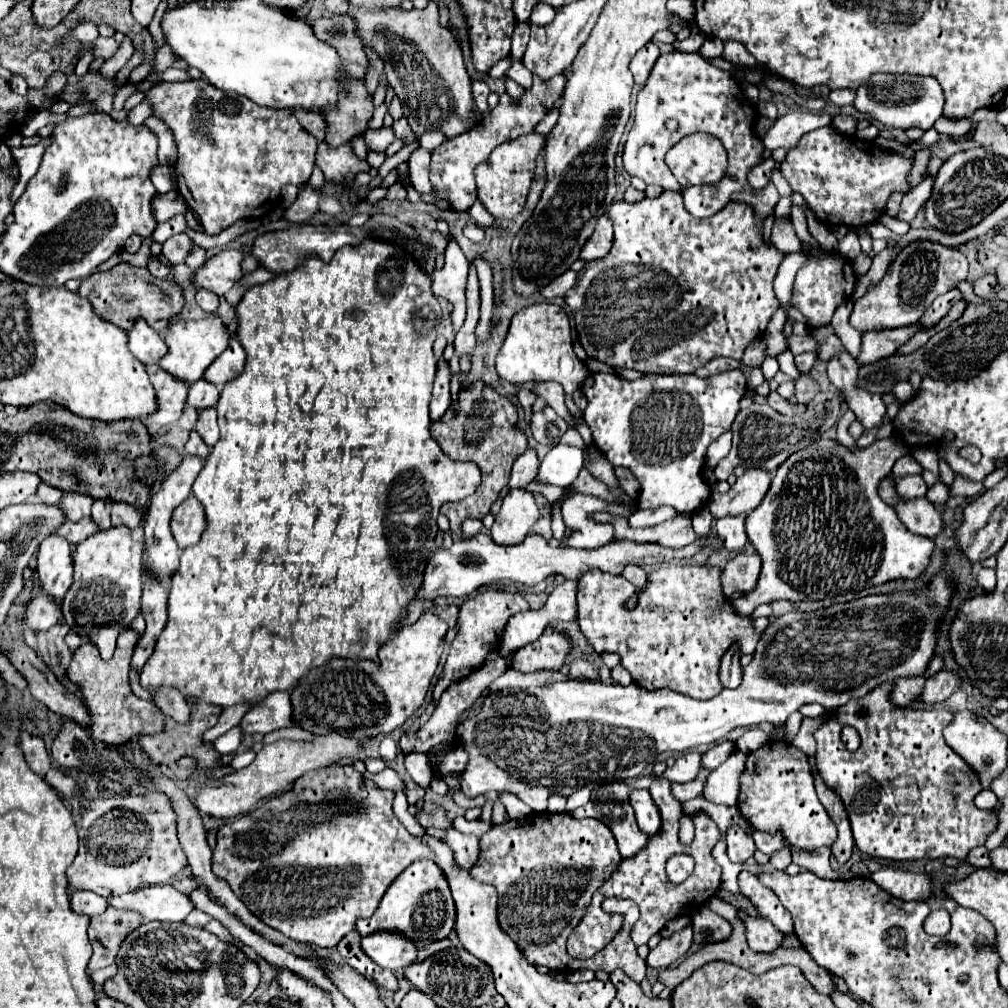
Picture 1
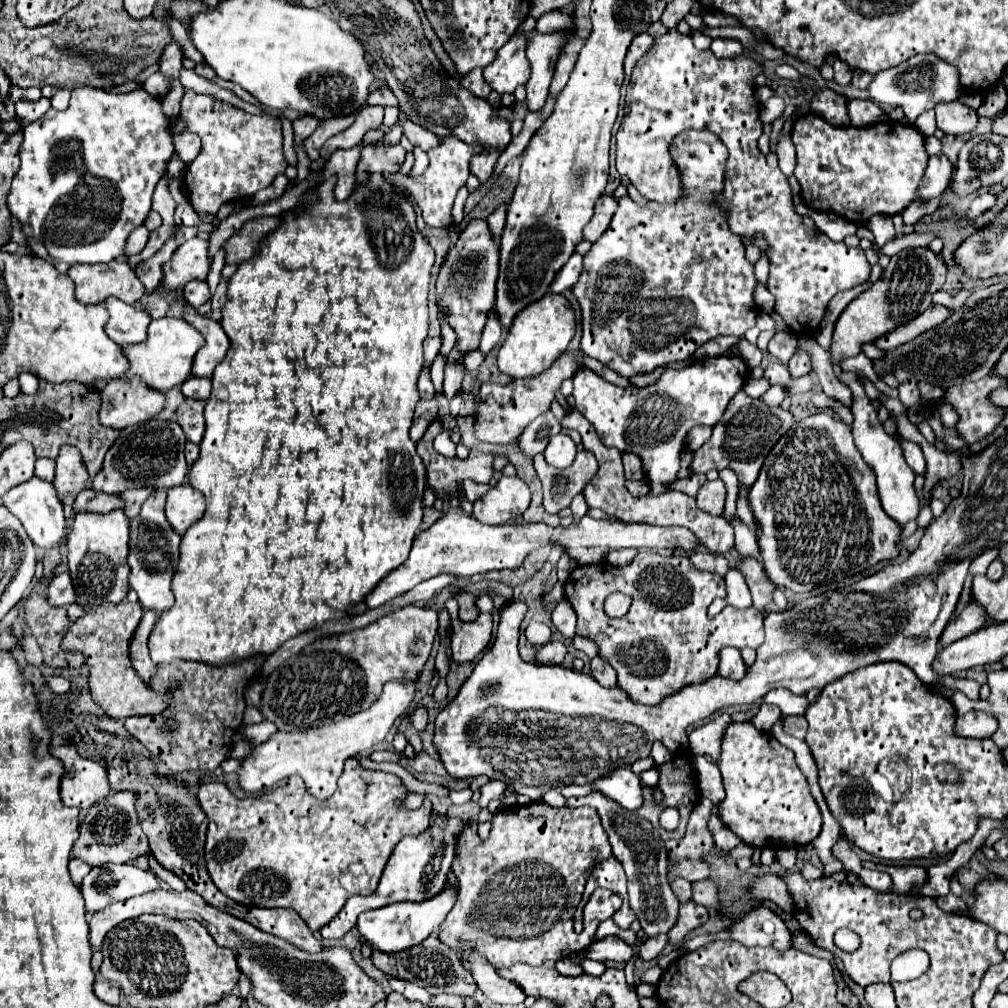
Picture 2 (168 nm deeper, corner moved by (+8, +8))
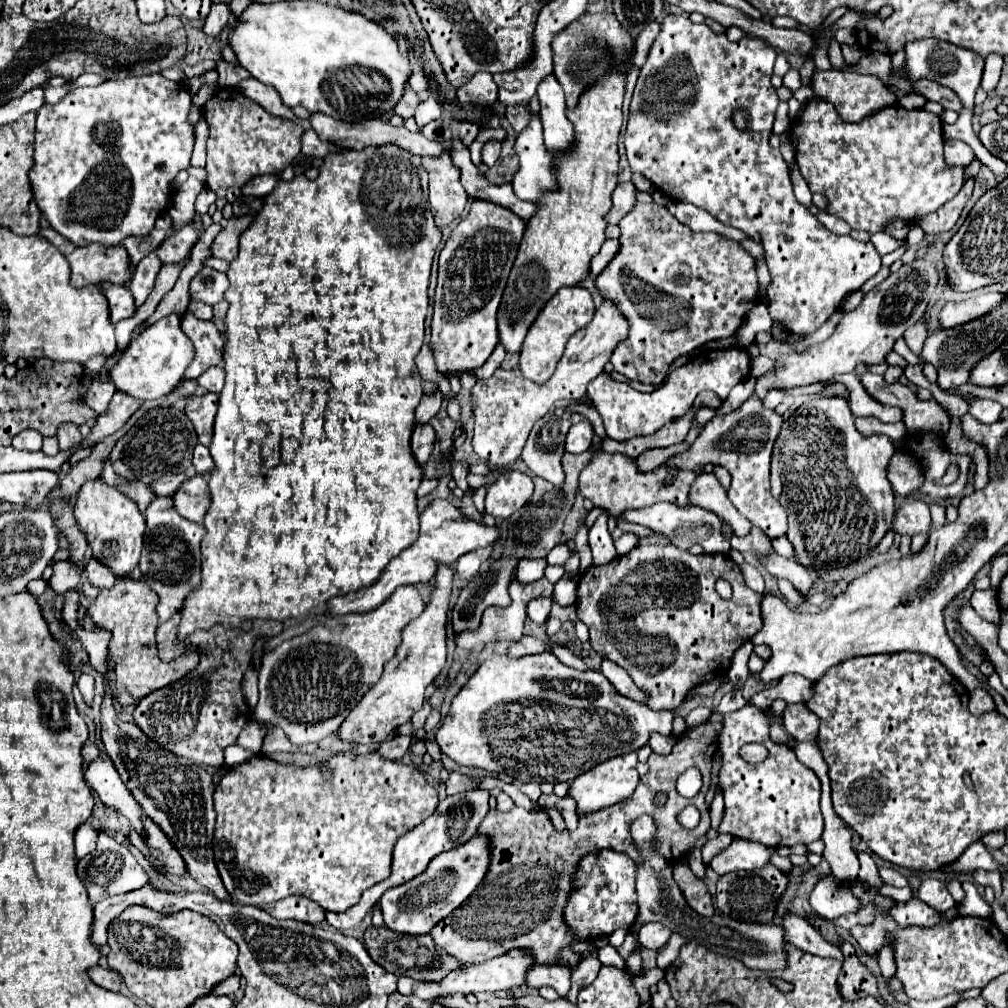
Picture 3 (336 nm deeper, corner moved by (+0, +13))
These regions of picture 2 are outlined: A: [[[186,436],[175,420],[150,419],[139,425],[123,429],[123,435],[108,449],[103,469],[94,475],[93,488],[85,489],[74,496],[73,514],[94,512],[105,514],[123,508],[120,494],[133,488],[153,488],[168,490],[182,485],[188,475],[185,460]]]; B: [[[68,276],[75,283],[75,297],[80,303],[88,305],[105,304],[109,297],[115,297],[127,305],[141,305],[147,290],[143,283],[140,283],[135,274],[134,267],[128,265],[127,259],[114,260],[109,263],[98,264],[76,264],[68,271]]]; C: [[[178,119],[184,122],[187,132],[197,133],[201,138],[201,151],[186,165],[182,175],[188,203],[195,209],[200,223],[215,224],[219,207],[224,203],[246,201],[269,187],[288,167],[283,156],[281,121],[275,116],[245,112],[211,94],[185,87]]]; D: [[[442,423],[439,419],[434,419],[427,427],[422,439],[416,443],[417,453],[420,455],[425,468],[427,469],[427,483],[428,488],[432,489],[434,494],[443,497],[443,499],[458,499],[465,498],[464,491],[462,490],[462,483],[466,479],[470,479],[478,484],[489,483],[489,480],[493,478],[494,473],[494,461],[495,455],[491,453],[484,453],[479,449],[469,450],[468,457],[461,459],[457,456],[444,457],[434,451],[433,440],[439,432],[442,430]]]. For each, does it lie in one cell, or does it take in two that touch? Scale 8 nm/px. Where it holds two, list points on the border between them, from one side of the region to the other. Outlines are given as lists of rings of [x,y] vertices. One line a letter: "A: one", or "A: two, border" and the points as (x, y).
A: two, border (92, 490), (106, 492), (119, 494)
B: one
C: one
D: one

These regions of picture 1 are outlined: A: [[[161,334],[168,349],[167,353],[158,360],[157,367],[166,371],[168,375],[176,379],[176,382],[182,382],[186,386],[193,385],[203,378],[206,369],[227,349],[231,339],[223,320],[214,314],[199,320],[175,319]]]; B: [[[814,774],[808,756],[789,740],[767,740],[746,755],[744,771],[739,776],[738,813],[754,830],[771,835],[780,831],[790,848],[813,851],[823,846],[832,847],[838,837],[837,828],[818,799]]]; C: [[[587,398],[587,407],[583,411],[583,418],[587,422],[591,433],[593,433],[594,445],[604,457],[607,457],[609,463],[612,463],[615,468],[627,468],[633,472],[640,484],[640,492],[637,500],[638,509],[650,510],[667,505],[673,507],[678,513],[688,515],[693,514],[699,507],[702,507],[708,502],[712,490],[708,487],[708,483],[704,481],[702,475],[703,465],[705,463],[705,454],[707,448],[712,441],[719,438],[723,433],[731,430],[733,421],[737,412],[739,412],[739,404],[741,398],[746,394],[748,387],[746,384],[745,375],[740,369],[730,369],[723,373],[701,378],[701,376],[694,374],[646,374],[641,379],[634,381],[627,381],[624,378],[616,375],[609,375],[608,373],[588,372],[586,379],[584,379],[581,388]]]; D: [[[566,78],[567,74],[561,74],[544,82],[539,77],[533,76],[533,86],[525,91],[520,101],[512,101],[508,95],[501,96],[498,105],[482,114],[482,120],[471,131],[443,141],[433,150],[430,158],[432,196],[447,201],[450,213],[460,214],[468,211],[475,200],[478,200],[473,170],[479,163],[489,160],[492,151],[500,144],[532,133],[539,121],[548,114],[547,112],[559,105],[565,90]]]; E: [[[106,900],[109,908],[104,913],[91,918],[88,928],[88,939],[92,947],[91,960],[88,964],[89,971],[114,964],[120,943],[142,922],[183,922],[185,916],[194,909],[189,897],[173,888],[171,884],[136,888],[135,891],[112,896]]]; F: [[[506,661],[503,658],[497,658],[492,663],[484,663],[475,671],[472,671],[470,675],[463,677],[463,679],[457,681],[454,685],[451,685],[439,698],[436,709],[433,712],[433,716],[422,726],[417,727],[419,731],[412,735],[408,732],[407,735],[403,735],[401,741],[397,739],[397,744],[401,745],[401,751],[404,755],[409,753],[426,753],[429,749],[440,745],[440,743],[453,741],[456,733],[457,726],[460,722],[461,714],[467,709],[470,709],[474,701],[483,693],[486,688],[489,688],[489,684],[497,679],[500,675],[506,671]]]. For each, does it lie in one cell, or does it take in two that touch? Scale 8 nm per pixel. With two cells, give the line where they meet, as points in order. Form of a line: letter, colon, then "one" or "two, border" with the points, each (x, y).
A: one
B: one
C: one
D: one
E: two, border (109, 907), (131, 910), (137, 913), (144, 921)
F: one

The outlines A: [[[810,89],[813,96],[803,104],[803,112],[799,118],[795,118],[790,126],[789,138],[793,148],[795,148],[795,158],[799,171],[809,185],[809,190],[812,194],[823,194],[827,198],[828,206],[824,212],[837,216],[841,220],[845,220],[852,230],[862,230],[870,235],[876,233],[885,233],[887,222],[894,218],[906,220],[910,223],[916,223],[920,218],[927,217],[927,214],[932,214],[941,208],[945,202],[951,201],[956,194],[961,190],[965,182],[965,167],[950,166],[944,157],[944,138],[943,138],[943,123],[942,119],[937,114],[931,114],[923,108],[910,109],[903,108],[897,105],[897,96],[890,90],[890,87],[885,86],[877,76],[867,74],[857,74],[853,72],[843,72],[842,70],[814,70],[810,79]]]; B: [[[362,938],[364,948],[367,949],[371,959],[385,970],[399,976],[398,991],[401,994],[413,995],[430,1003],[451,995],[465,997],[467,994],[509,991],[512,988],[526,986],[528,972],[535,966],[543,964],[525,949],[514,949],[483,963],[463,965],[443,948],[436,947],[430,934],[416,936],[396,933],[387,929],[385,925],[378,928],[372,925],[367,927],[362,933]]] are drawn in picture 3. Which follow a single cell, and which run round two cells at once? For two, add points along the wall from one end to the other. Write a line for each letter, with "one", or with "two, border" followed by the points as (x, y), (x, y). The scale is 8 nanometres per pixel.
A: two, border (813, 96), (826, 99), (838, 115), (849, 122), (858, 121), (886, 105), (896, 105)
B: two, border (464, 965), (452, 969), (438, 981), (414, 979), (408, 975), (399, 977)

